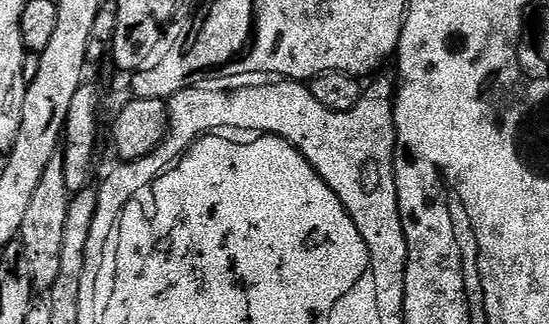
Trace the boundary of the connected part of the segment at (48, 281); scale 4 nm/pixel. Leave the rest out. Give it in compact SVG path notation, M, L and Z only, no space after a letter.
M64 157L53 158L48 168L44 168L44 176L38 181L33 192L20 235L24 252L28 252L28 264L32 268L35 291L48 292L52 284L56 284L56 275L60 273L60 255L64 248L64 224L68 220L71 197L68 180L64 176Z

